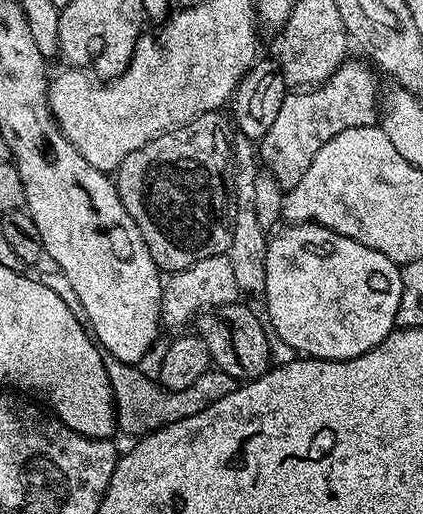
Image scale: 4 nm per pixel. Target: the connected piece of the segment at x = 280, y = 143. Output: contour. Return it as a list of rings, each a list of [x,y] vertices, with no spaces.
[[[346,59],[320,87],[304,91],[286,92],[283,107],[279,107],[279,115],[275,123],[271,123],[271,131],[263,135],[259,142],[259,161],[262,166],[280,183],[282,189],[288,191],[307,175],[307,167],[311,167],[311,159],[319,155],[319,147],[327,143],[327,139],[335,139],[339,131],[347,131],[351,127],[367,127],[377,125],[379,121],[379,89],[377,93],[377,77],[368,69],[364,60]]]

